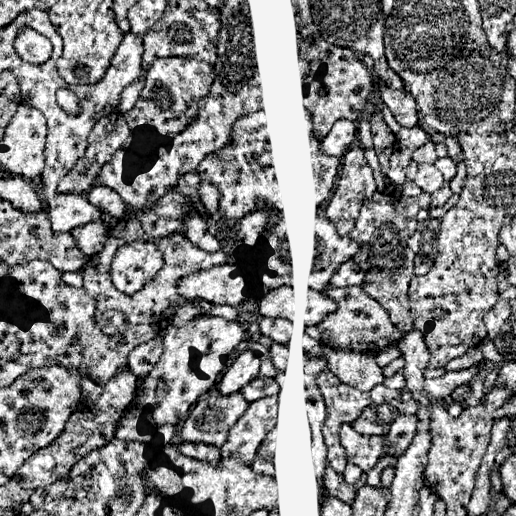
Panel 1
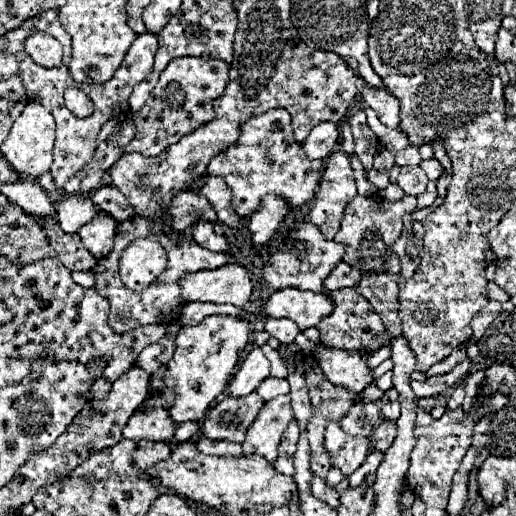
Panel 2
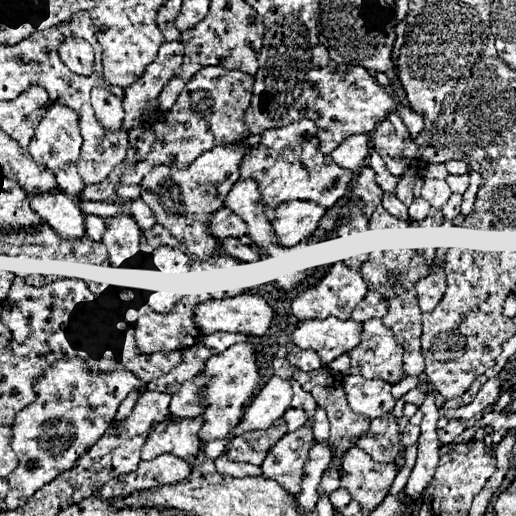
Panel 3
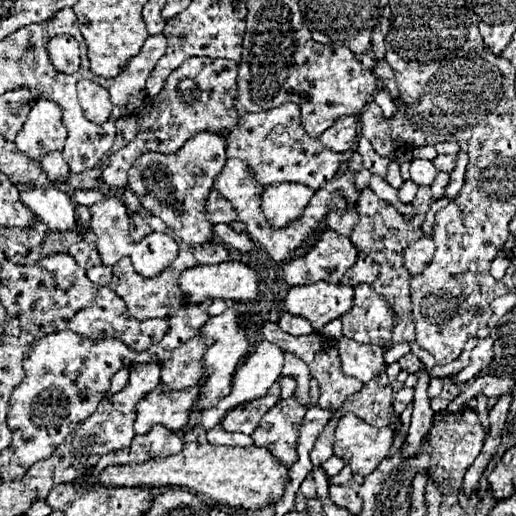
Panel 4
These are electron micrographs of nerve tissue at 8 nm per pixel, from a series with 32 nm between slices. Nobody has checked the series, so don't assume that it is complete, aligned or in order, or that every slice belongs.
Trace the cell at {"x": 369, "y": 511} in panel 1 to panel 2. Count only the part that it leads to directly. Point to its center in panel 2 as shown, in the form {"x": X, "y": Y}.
{"x": 355, "y": 503}

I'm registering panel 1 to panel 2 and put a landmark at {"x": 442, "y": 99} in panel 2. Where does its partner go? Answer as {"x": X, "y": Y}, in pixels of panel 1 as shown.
{"x": 455, "y": 98}

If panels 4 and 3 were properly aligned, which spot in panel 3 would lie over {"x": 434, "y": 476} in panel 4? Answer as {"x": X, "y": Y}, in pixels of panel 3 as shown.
{"x": 440, "y": 509}

